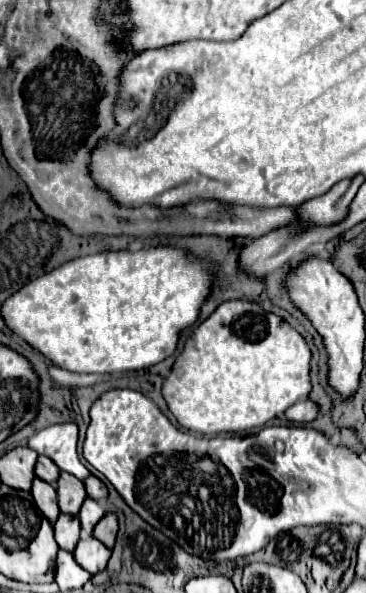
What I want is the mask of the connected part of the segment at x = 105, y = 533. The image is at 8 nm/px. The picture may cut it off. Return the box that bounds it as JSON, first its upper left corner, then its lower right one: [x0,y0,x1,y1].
[93,513,119,547]

